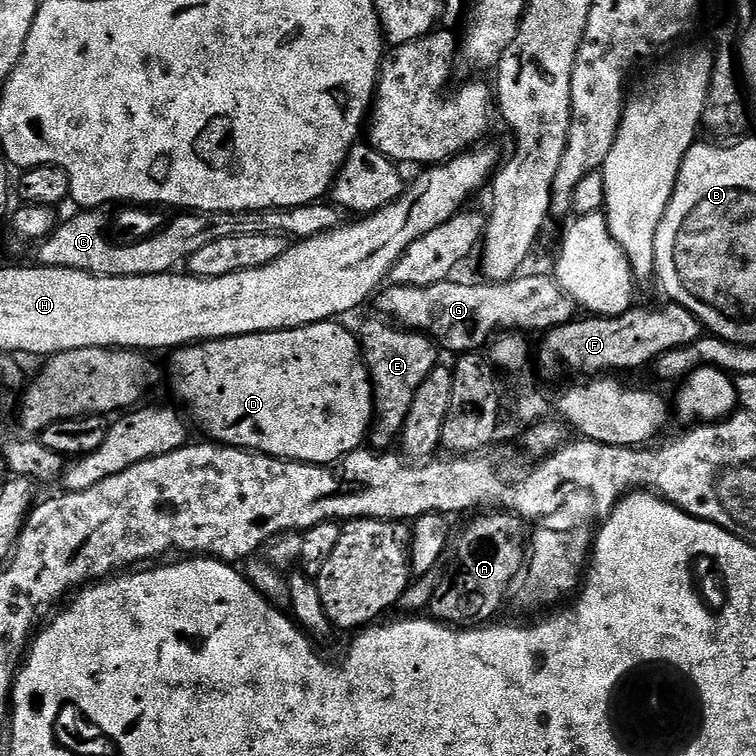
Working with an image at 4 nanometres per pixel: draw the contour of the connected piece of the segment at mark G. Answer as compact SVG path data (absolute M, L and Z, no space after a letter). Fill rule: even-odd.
M521 274L501 284L479 282L480 284L459 284L456 278L434 282L430 286L410 286L409 284L392 284L379 293L380 308L387 319L418 332L431 336L441 349L451 354L478 352L489 347L490 341L501 334L543 334L550 328L557 328L577 319L578 306L562 290L555 275L528 276Z

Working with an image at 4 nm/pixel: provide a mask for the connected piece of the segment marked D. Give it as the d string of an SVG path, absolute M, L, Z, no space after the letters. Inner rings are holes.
M323 320L321 324L308 324L304 328L284 328L280 332L255 332L249 336L228 336L224 340L205 340L177 348L172 356L172 384L176 392L190 404L201 419L200 424L215 443L230 448L246 448L276 456L279 460L301 460L304 464L335 464L336 461L361 447L369 439L374 409L372 407L372 378L364 365L364 354L357 333L343 328L343 323Z

